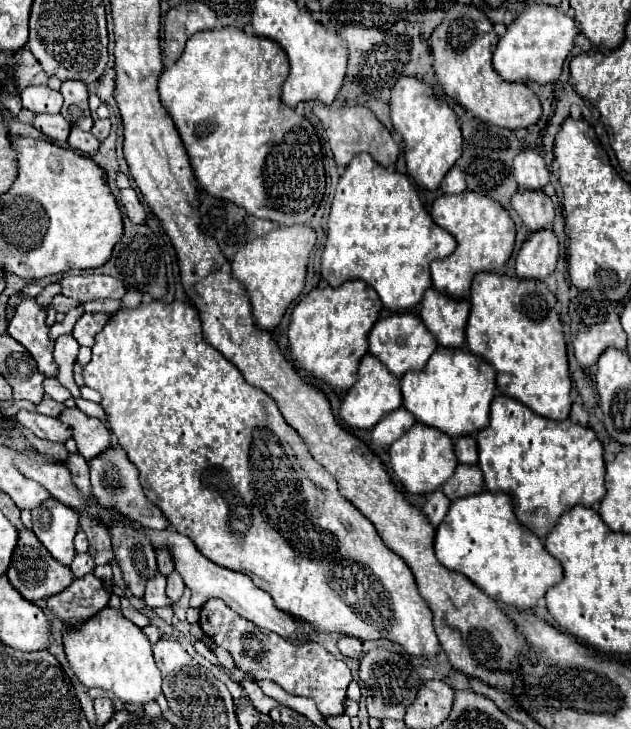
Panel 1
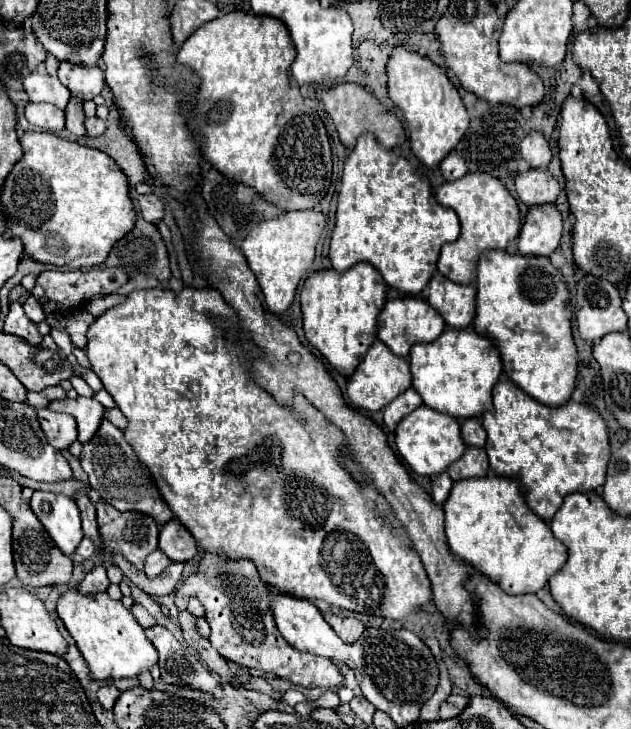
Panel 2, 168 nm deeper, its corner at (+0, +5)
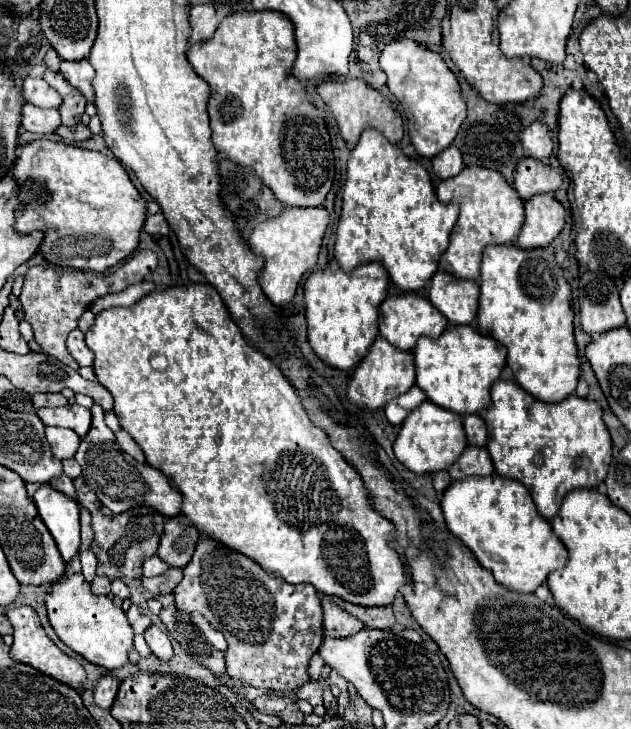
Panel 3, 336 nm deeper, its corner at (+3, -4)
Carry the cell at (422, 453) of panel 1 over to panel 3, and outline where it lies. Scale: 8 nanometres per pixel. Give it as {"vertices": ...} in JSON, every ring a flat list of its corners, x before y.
{"vertices":[[429,400,419,404,403,422,399,436,393,444,393,452,401,464,405,464,415,474,435,474,447,470,467,446,463,422,455,412,447,412]]}

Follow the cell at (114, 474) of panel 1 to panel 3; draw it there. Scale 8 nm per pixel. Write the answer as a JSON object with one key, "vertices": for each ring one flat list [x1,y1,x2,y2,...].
{"vertices":[[99,404,91,406,91,414,93,414,91,430,81,440,79,450,75,454,75,460,83,468,83,480,85,480,85,484,97,494,99,502,103,506,107,506,113,514,121,514,121,512,137,508,137,506,147,506,147,508,155,508,165,518,179,516,181,496,179,496,177,490,171,488,169,480,159,470,151,468,149,464,137,462,133,456,125,454,119,448,119,444,115,442,113,432,105,424,103,408,99,408]]}

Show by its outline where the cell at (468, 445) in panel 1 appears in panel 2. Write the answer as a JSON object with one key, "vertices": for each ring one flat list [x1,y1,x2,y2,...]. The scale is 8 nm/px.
{"vertices":[[478,417,462,421,462,439,464,439,466,445,484,447,484,443,486,443,486,431,484,431,484,427,482,427,482,423,480,423]]}

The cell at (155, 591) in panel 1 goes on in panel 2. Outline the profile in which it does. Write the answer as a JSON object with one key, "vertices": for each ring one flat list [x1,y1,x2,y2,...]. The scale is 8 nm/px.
{"vertices":[[156,549,154,553,150,553,148,557,146,557,146,565,144,565,144,573,152,579,152,577,156,577,158,573,162,573,168,565,170,565,172,561,160,551,160,549]]}

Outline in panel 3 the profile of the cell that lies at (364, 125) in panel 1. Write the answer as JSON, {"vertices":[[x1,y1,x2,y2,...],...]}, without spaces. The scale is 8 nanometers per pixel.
{"vertices":[[327,80,321,82,317,86,317,94,323,98,323,102,329,106,329,110,333,112,337,126,341,130,343,140,349,146,355,146,359,140,359,134,367,128,379,130,381,134,385,134,385,138,391,144,399,144,399,140,403,138,403,120,401,116,391,108,391,102,381,96,377,90,373,90,367,82,363,80,345,80,345,82,335,82,335,80]]}

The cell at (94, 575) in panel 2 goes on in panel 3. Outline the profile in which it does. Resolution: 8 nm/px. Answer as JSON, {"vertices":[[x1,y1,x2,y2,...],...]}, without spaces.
{"vertices":[[95,576,95,580,91,582,91,592,93,592,95,596,105,596,105,594,109,594,109,592,111,592,109,584,111,584,111,580,109,580,109,578]]}

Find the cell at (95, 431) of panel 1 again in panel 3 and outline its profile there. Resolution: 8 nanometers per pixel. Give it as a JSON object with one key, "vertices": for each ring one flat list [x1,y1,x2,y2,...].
{"vertices":[[69,404,63,408,39,408,37,416,45,426,55,424,63,428,71,428,77,436,87,436,91,426,91,412,79,404]]}

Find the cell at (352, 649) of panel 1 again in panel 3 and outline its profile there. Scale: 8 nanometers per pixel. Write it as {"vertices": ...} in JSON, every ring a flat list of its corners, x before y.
{"vertices":[[321,596,323,602,323,634,331,638,347,638,363,628,363,624,351,614,343,612,335,604,329,602,327,596]]}

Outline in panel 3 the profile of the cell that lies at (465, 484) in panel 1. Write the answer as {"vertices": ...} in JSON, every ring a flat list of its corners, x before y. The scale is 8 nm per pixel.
{"vertices":[[467,446,459,460,449,468,451,480,465,480,469,476,491,476,493,462,487,448]]}

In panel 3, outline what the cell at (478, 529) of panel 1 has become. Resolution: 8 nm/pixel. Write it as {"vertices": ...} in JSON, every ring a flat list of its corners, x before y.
{"vertices":[[491,474,453,482,443,492,441,508,447,530,473,552,483,568,491,570,497,584,513,592,535,592,553,570,567,564,565,546,553,534,549,522,539,516,529,490,517,480]]}

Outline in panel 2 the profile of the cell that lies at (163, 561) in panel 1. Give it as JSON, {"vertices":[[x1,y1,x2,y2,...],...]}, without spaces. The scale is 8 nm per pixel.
{"vertices":[[172,519,172,521,164,523,162,529,160,529,160,549,172,561,186,563,186,561,196,557,198,543,190,535,190,531,186,531,186,527,178,519]]}

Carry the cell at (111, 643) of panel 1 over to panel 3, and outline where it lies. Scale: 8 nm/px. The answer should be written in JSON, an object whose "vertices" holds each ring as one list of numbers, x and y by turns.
{"vertices":[[83,574,65,576,53,584,45,604,49,622,57,636,85,660,105,670,117,670,129,662,129,650,133,648,133,628,127,622,125,612,117,608,111,598,93,596]]}

